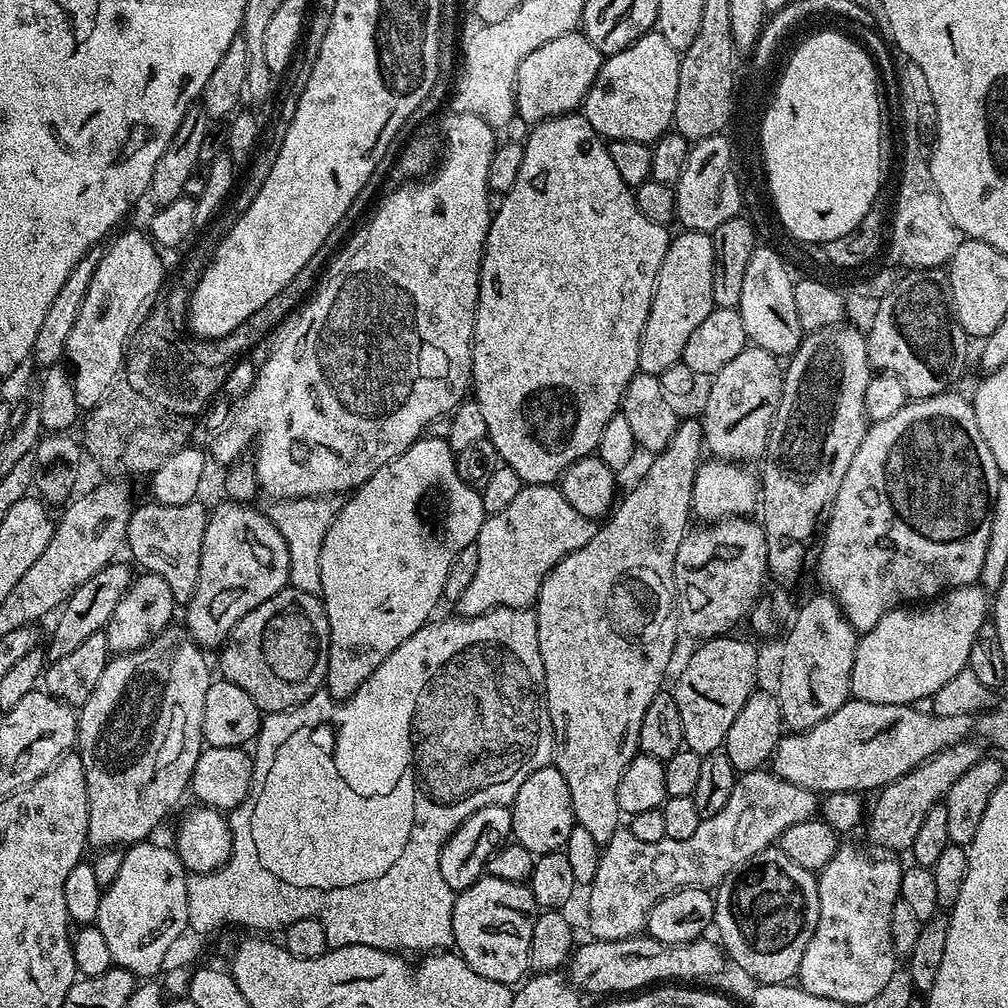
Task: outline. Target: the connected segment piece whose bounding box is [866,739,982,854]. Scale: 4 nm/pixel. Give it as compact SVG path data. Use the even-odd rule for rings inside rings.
M971 739L958 742L949 748L943 748L938 754L922 762L917 768L912 768L905 776L890 782L885 788L879 789L876 805L871 806L872 817L867 817L868 840L873 849L883 850L888 854L907 853L911 849L914 838L918 838L918 830L922 830L922 822L926 822L926 814L934 805L941 803L948 795L950 786L982 759L979 743L972 744Z

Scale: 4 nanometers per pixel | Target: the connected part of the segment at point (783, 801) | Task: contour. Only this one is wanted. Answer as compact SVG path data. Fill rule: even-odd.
M771 770L745 772L737 779L734 790L730 790L730 798L714 818L701 820L694 835L685 840L664 839L662 842L642 842L634 838L626 830L617 830L610 842L603 845L598 862L598 874L594 874L594 882L588 892L588 928L598 940L625 940L631 936L639 936L647 929L650 910L671 892L679 888L715 889L721 880L741 868L754 854L773 847L780 835L794 822L813 819L818 808L817 793L806 790L802 786L794 786L794 782L786 782Z

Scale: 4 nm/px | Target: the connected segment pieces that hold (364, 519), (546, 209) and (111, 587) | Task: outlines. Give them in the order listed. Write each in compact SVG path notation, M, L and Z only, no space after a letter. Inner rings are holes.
M429 435L427 438L415 440L409 448L398 458L386 462L382 470L378 470L365 484L360 485L345 499L342 510L334 518L329 532L326 534L326 542L322 542L321 558L321 590L319 595L324 601L326 618L330 626L330 646L328 647L328 674L326 677L326 691L335 700L349 700L360 689L360 681L370 678L371 672L378 670L406 638L410 638L419 628L433 619L435 610L444 600L444 587L446 586L446 574L450 574L450 565L454 558L458 558L458 550L476 543L476 535L484 525L485 510L482 506L482 498L479 491L472 488L462 478L458 478L456 469L456 453L449 446L447 439Z
M565 114L555 116L553 120L543 120L541 124L535 125L527 133L526 139L523 141L524 153L522 154L522 162L518 166L518 174L514 178L514 186L510 186L510 190L503 193L504 200L495 209L492 217L492 224L488 227L488 237L484 243L484 257L480 263L480 289L478 290L478 306L476 307L476 321L474 322L474 334L472 335L472 382L471 387L474 389L474 399L478 402L478 406L482 406L482 414L486 417L486 430L488 431L487 439L493 448L496 449L497 457L510 470L514 470L514 474L518 474L518 478L522 478L525 484L550 484L555 485L563 476L564 471L568 469L575 460L581 460L583 456L593 455L598 446L598 438L602 438L602 430L606 426L606 422L610 422L610 418L617 415L621 411L622 401L624 399L624 391L628 383L635 378L638 371L638 346L642 338L642 330L646 326L646 318L650 314L650 306L652 305L652 295L656 289L656 279L658 278L658 270L662 266L662 258L668 249L668 241L670 232L665 225L650 222L650 218L642 215L642 210L638 210L636 205L636 197L633 189L628 187L626 182L622 182L622 178L618 174L618 170L614 167L614 162L610 159L608 153L608 144L605 137L598 135L590 126L590 122L583 114Z
M120 563L107 564L102 571L94 574L94 578L78 586L70 599L64 601L55 617L56 629L52 632L52 641L46 644L46 656L49 661L71 654L82 641L90 638L90 634L107 629L110 614L114 614L114 606L118 606L122 594L126 594L134 579L134 572Z

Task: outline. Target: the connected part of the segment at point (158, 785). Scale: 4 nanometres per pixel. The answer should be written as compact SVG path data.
M169 626L145 646L136 652L116 654L111 657L102 670L102 678L98 678L98 686L94 686L94 694L86 698L84 704L79 705L76 721L76 748L82 766L86 770L86 794L90 802L90 818L88 819L88 843L93 849L118 848L139 844L147 841L151 832L168 816L168 811L183 798L184 792L189 791L194 774L194 762L198 762L201 752L206 745L202 730L202 709L206 707L206 690L210 690L214 679L214 672L208 669L208 660L205 649L201 648L183 627Z

